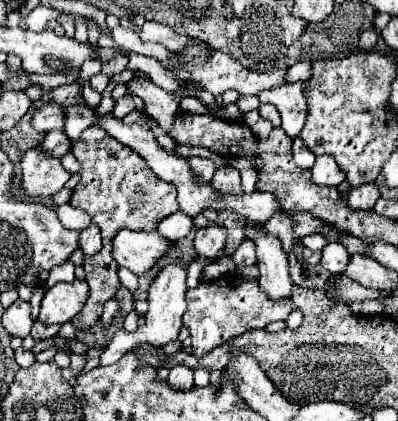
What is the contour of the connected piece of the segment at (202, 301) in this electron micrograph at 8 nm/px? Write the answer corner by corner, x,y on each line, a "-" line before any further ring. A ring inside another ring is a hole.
227,274
213,282
201,282
197,288
187,290
187,312
183,314
183,324
191,332
193,354
205,356
213,348
225,344
227,340
245,334
253,328
265,328
275,320
287,320
295,310
291,300
273,302
265,292
259,290
257,280
245,280
237,274

